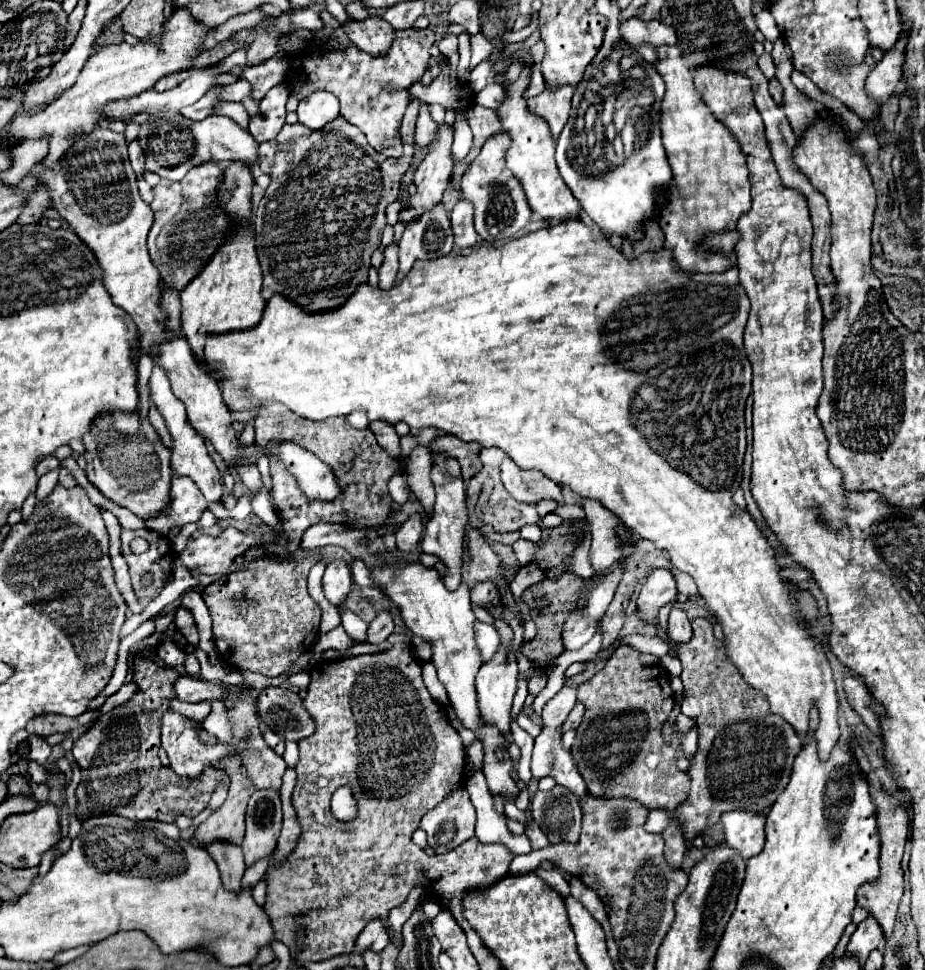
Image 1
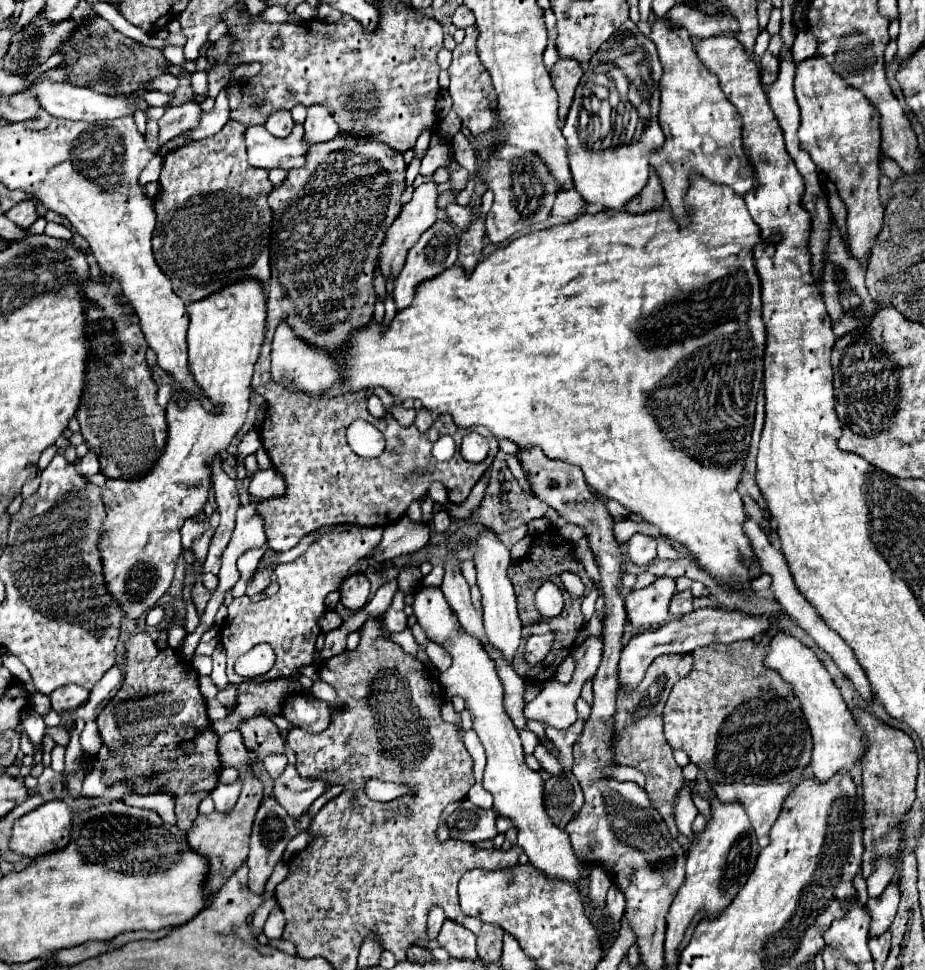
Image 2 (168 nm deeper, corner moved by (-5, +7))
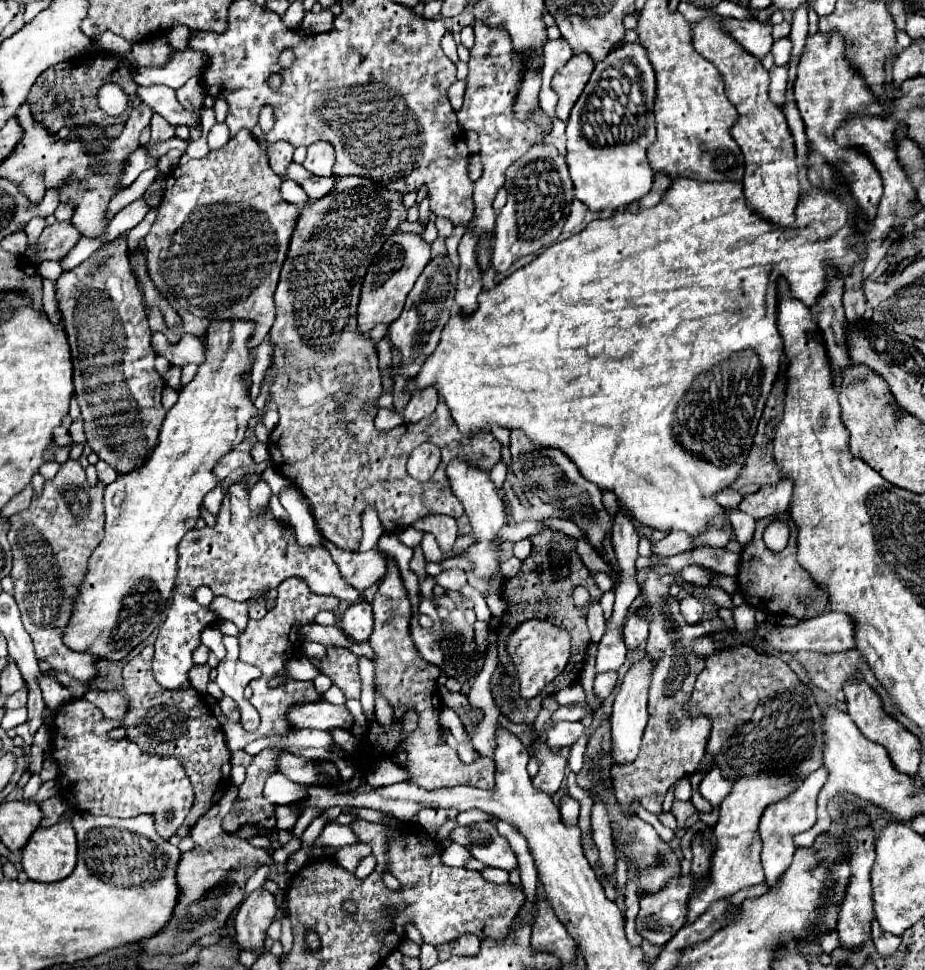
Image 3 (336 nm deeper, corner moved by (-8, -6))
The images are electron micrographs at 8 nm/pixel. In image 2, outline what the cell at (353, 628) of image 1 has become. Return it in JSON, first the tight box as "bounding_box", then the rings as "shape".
{"bounding_box":[383,630,419,658],"shape":[[[383,630],[393,642],[397,642],[405,652],[409,652],[411,656],[415,656],[417,658],[417,650],[419,650],[419,644],[415,642],[415,638],[413,638],[413,634],[411,634],[411,630],[405,630],[405,632],[399,632],[399,634],[393,634],[393,632],[387,632],[387,630]]]}

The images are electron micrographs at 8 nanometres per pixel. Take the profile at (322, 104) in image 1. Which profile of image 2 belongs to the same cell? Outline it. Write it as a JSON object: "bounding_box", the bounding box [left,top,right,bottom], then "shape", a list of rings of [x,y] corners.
{"bounding_box":[303,104,339,144],"shape":[[[315,104],[307,108],[307,120],[305,120],[305,134],[303,140],[309,144],[329,142],[339,134],[337,122],[333,120],[331,112],[323,104]]]}

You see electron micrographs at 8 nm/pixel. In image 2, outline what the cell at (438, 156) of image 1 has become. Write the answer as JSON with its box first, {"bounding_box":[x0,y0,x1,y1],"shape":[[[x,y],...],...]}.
{"bounding_box":[377,182,437,278],"shape":[[[423,182],[419,188],[415,188],[413,198],[409,204],[403,206],[401,214],[395,218],[395,222],[391,224],[391,228],[387,228],[383,244],[379,246],[379,256],[377,256],[377,270],[385,276],[385,278],[397,278],[397,274],[401,272],[407,252],[409,248],[415,246],[415,242],[419,240],[419,236],[431,228],[431,224],[437,220],[437,184],[435,182]]]}

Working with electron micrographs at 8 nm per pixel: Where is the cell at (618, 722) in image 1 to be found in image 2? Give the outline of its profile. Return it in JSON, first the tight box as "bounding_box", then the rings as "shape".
{"bounding_box":[615,654,693,838],"shape":[[[667,654],[653,660],[649,666],[643,682],[631,692],[625,694],[619,690],[617,694],[617,714],[615,714],[615,758],[621,766],[633,766],[641,770],[647,776],[645,792],[655,806],[655,810],[663,816],[665,824],[669,826],[669,832],[673,838],[677,838],[679,830],[675,826],[673,818],[673,804],[683,786],[689,786],[689,782],[681,774],[681,766],[677,766],[673,758],[673,748],[667,744],[663,736],[663,706],[667,702],[667,696],[673,688],[673,682],[685,678],[691,672],[693,656],[691,654]]]}

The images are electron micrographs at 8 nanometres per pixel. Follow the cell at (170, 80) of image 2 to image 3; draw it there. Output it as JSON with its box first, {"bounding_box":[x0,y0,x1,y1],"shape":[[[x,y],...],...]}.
{"bounding_box":[136,85,198,125],"shape":[[[150,85],[150,87],[140,87],[136,93],[142,99],[142,103],[146,103],[154,113],[162,115],[170,125],[194,125],[198,121],[198,115],[188,113],[178,103],[172,87]]]}

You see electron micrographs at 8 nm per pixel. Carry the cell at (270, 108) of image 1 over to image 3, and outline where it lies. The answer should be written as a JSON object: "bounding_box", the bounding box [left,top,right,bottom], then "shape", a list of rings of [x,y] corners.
{"bounding_box":[268,141,294,177],"shape":[[[276,141],[268,147],[270,167],[274,169],[276,175],[282,177],[282,173],[286,171],[286,165],[292,161],[292,153],[294,153],[294,147],[288,141]]]}

